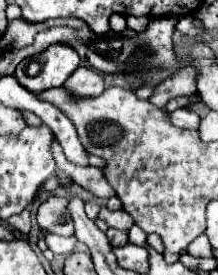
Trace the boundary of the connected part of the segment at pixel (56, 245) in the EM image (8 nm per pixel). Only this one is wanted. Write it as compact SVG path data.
M47 234L47 236L45 236L45 242L47 242L49 250L53 250L53 252L73 252L77 240L75 240L73 236L71 236L71 238L63 238L63 236Z

